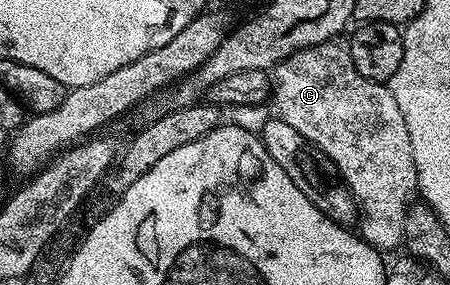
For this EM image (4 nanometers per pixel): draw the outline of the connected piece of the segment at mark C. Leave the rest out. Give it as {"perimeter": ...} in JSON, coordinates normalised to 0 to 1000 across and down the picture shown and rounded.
{"perimeter":[[[749,140],[722,144],[702,165],[684,165],[669,172],[649,189],[640,207],[631,207],[604,246],[604,368],[613,386],[616,407],[631,432],[640,432],[642,446],[662,460],[682,512],[709,523],[738,575],[751,589],[758,646],[776,663],[778,688],[787,695],[793,730],[800,737],[800,761],[807,761],[804,804],[800,800],[800,828],[807,846],[816,846],[822,863],[842,881],[860,881],[858,874],[876,874],[896,856],[898,768],[902,744],[909,740],[913,719],[922,716],[924,695],[931,688],[929,618],[924,614],[924,572],[916,558],[916,488],[907,488],[907,446],[898,432],[898,404],[889,404],[889,375],[880,365],[880,347],[871,333],[864,295],[829,284],[827,277],[809,277],[809,263],[800,263],[800,249],[791,249],[791,235],[778,204],[778,175],[767,154],[751,158]]]}

